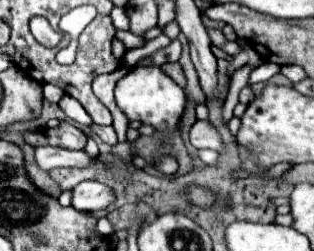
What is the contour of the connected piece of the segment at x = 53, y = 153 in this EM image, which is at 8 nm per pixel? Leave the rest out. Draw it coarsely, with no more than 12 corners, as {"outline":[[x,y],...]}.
{"outline":[[36,146],[34,160],[42,170],[86,168],[90,160],[82,150]]}

